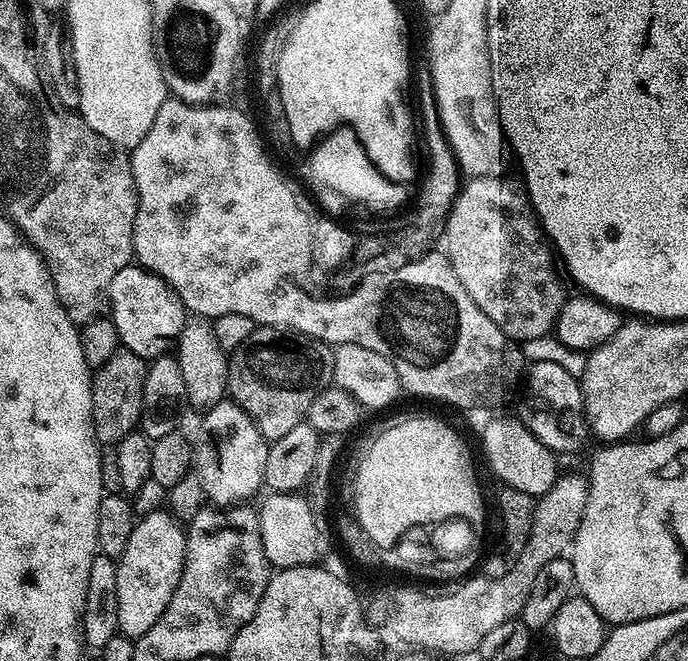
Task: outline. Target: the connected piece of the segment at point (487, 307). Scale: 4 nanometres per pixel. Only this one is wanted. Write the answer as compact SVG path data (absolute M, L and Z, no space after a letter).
M508 178L469 179L456 193L456 201L448 211L442 251L448 257L450 266L454 266L458 282L466 286L466 294L474 298L478 310L482 310L482 314L486 314L486 318L490 318L490 322L494 322L494 326L498 326L498 330L502 330L509 340L525 342L524 340L540 340L547 332L549 335L555 329L556 319L566 299L566 291L560 285L561 273L554 263L554 252L545 237L544 229L540 227L540 221L536 219L527 195L517 185L516 188Z

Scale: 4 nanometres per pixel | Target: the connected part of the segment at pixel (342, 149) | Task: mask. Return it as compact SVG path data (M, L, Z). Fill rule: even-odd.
M347 126L332 129L307 153L308 176L320 188L349 200L352 204L361 204L364 208L373 208L376 212L392 212L408 200L409 185L399 184L374 166L358 138L358 134Z

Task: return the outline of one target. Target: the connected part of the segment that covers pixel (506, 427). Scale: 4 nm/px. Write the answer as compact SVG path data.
M504 416L501 420L492 420L484 428L484 456L492 467L492 472L501 481L501 485L522 490L522 494L530 494L539 498L554 486L558 469L556 469L557 453L547 448L527 426L518 418L512 420Z

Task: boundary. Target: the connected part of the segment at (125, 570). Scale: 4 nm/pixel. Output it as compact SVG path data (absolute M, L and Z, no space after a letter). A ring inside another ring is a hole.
M171 511L151 512L137 519L126 550L116 560L119 635L141 636L162 618L162 610L170 606L170 598L182 578L187 541L185 525Z

